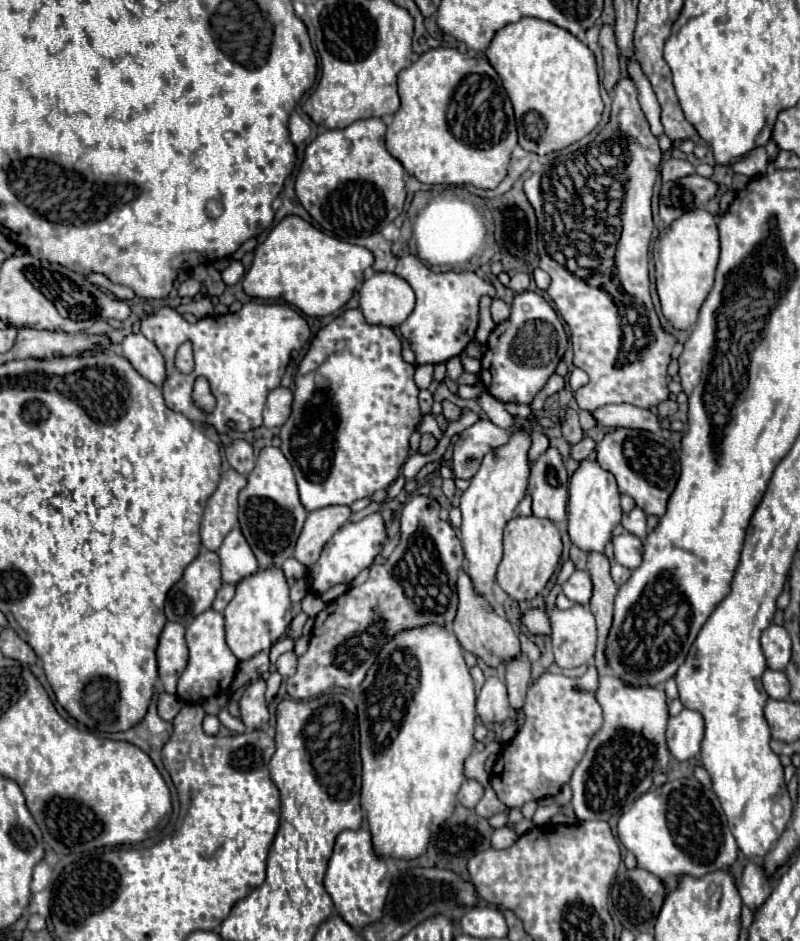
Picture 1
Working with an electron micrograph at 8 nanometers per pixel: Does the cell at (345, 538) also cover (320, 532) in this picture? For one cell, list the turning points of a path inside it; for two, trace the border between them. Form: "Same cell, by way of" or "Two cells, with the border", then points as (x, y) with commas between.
Two cells, with the border (308, 569), (318, 561), (324, 545), (334, 536), (334, 533), (337, 533), (338, 529), (342, 528), (342, 525), (350, 521)

